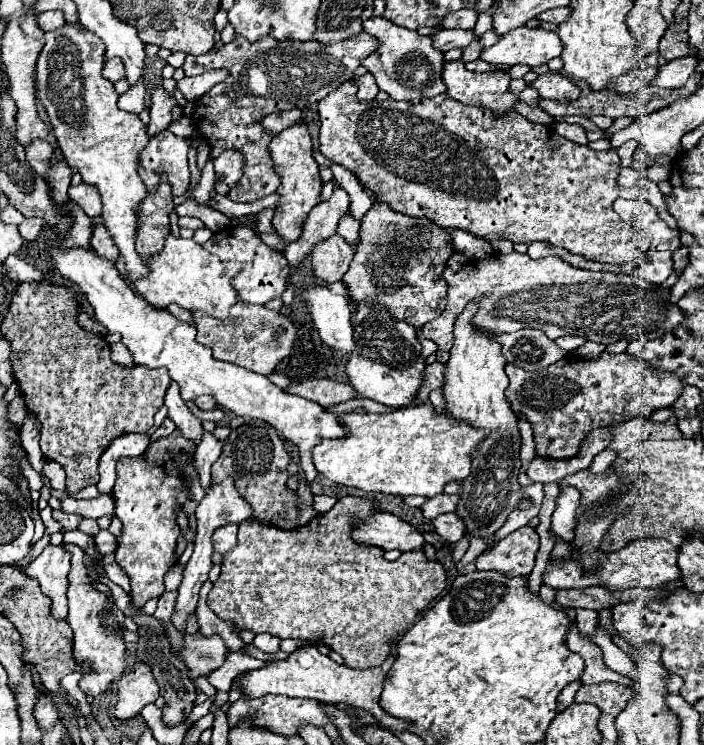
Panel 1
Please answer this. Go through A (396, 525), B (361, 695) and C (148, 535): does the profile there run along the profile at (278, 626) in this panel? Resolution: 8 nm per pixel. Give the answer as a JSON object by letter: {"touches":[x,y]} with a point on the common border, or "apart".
{"A":{"touches":[366,543]},"B":{"touches":[366,667]},"C":"apart"}

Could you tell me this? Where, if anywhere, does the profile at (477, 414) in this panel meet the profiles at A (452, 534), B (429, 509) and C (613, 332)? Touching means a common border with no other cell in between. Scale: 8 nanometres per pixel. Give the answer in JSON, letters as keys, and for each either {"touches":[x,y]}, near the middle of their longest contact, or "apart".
{"A":{"touches":[463,520]},"B":{"touches":[458,503]},"C":{"touches":[472,321]}}

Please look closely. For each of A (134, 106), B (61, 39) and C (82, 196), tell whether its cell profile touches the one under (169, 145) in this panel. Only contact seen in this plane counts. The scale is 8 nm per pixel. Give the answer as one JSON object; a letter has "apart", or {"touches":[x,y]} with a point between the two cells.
{"A":"apart","B":{"touches":[139,167]},"C":"apart"}

